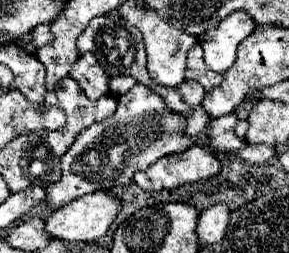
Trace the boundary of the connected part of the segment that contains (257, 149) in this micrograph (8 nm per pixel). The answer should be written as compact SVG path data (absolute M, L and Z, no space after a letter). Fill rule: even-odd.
M245 146L243 150L239 150L237 156L245 158L249 162L255 162L255 164L263 164L263 162L267 162L267 160L273 158L269 146Z

